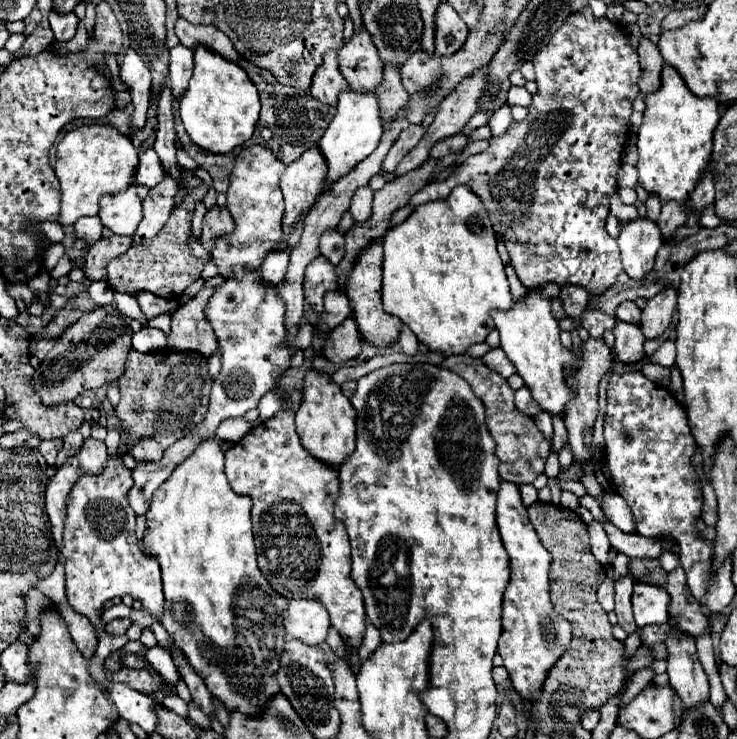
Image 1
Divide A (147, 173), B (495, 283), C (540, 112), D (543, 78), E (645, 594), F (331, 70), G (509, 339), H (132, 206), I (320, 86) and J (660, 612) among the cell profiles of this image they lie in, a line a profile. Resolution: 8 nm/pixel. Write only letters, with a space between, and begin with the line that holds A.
A
B
C D
E J
F I
G
H

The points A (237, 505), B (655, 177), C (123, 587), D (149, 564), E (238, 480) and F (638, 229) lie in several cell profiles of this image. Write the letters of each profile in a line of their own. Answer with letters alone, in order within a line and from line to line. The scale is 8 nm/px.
A
B
C D
E
F

